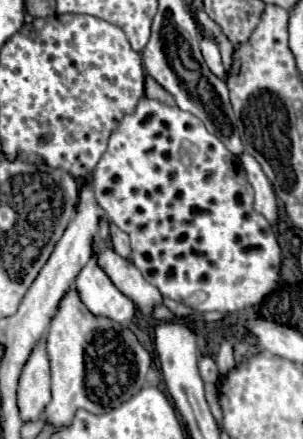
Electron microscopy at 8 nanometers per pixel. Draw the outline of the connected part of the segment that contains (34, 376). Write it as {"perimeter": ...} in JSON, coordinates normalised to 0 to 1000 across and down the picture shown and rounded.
{"perimeter":[[[129,772],[109,790],[76,850],[63,859],[56,913],[76,959],[116,959],[135,950],[142,927],[168,913],[162,891],[162,813],[155,813],[155,772]]]}

